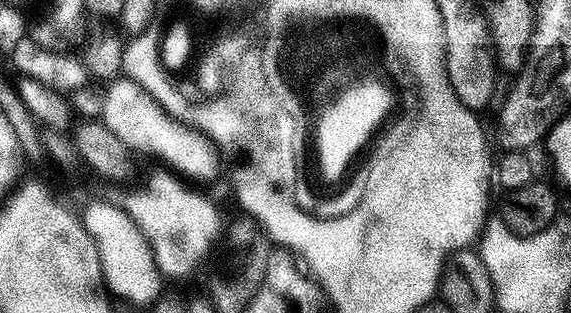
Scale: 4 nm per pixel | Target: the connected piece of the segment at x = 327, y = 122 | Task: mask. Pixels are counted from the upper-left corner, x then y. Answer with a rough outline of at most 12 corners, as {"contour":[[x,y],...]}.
{"contour":[[377,80],[354,101],[326,104],[312,133],[328,183],[347,174],[358,145],[390,103]]}

